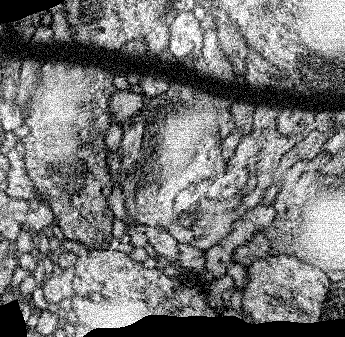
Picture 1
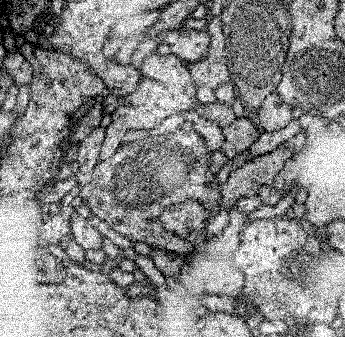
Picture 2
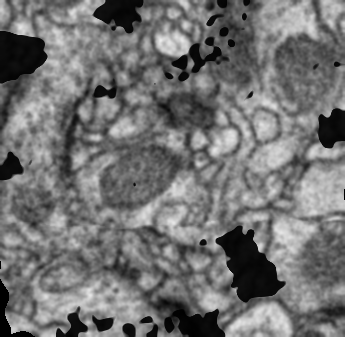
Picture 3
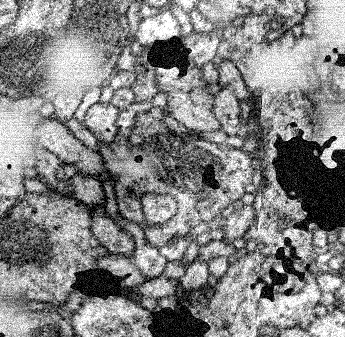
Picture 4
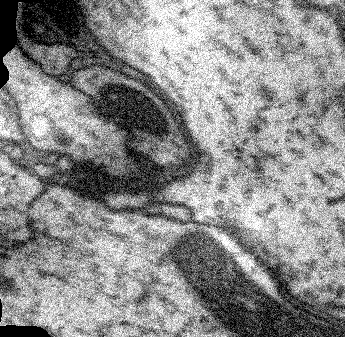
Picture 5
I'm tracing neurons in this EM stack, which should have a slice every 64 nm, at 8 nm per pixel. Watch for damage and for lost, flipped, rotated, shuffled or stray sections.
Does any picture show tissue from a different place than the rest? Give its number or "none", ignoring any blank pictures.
5

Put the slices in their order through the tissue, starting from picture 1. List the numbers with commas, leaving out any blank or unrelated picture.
1, 3, 4, 2

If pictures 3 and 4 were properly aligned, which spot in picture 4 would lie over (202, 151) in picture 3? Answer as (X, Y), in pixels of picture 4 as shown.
(119, 134)

